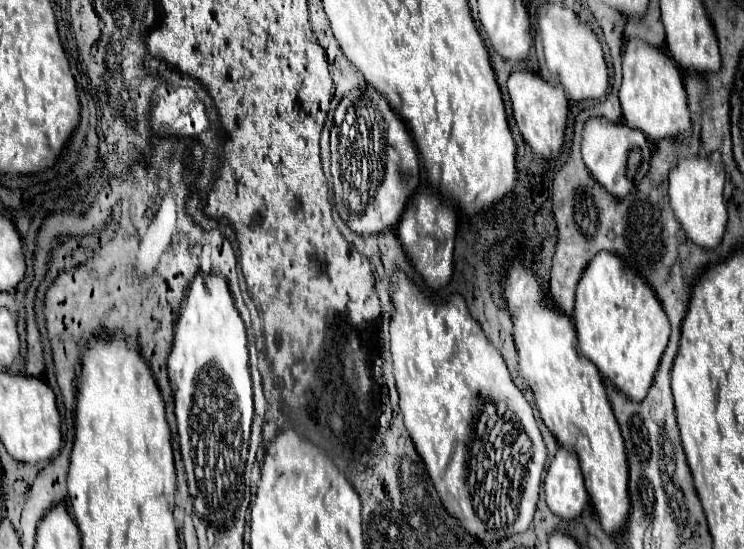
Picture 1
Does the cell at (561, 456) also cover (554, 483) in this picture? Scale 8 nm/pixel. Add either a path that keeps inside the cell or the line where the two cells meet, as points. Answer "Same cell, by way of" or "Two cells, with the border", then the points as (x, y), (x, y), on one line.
Same cell, by way of (557, 470)

